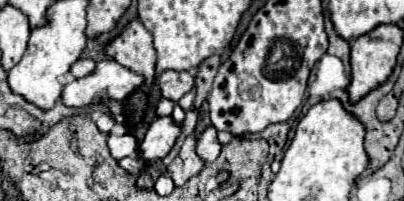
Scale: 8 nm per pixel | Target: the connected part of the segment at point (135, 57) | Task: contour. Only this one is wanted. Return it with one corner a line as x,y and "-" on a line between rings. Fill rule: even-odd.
133,20
121,36
117,36
107,48
107,56
123,64
125,68
133,70
135,74
145,78
147,86
153,86
155,82
155,48
153,48
153,36
149,30
139,22

